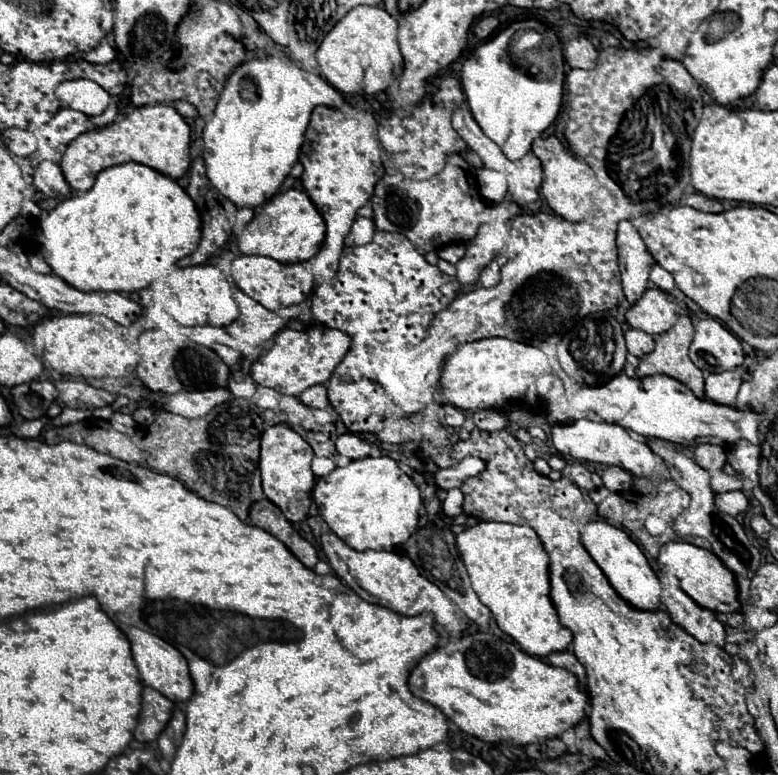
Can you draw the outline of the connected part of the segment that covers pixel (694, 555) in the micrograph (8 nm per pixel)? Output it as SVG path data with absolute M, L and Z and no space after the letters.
M668 542L660 548L656 564L662 572L674 576L678 580L678 588L686 592L698 606L710 612L722 612L722 614L734 612L738 608L732 572L726 570L710 550L702 550L686 542Z

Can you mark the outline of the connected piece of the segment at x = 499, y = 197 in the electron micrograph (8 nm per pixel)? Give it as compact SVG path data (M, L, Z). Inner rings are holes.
M480 170L478 182L480 182L480 194L488 204L500 204L508 194L508 180L504 178L504 174L496 170Z

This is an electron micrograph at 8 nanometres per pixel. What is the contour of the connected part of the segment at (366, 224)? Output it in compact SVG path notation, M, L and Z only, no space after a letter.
M358 216L348 232L348 242L362 246L362 244L368 244L372 240L372 234L374 234L374 222L370 218Z

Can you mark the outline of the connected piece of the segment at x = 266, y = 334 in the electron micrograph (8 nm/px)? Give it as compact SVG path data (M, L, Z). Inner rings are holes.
M234 290L234 300L240 308L240 318L228 330L240 344L246 344L246 348L262 346L286 326L286 322L276 312L266 310L248 294Z

